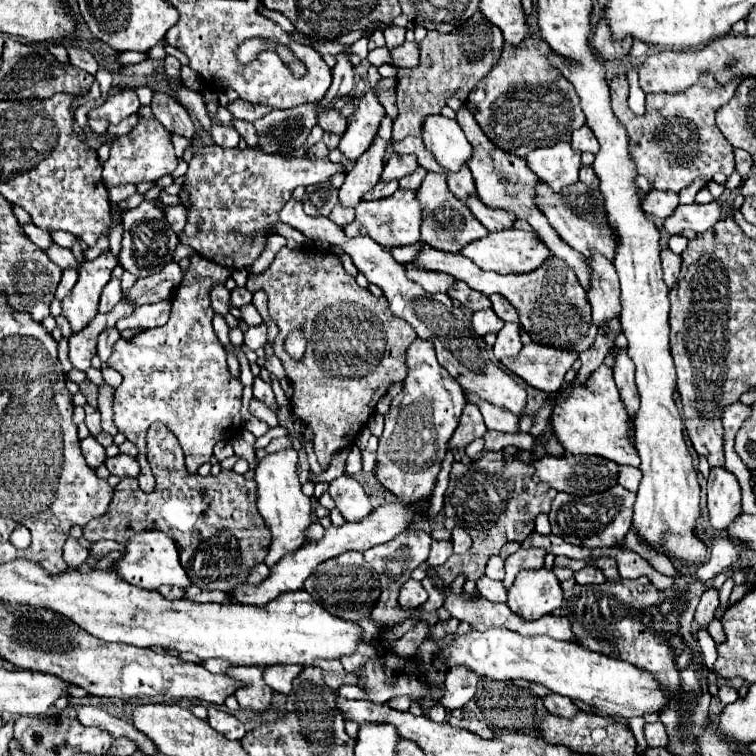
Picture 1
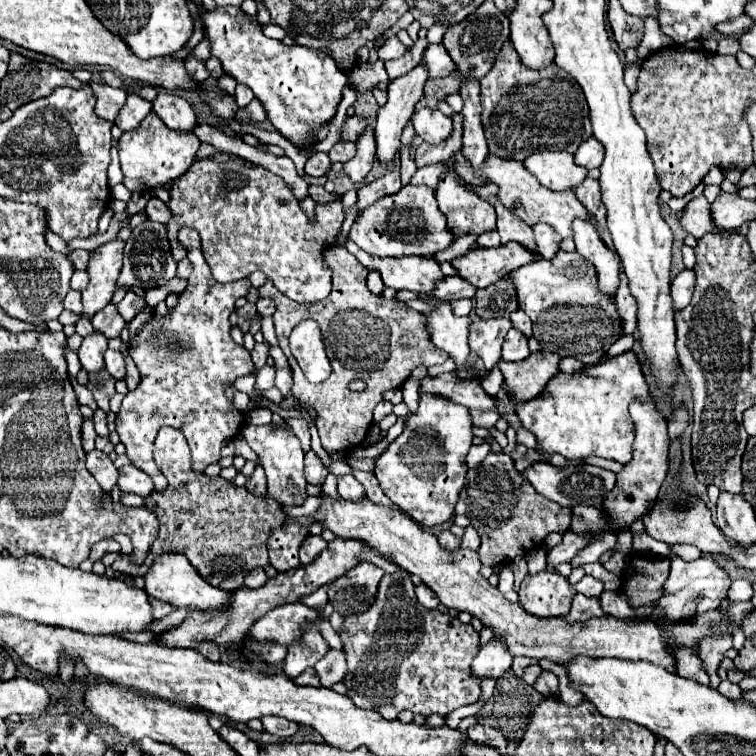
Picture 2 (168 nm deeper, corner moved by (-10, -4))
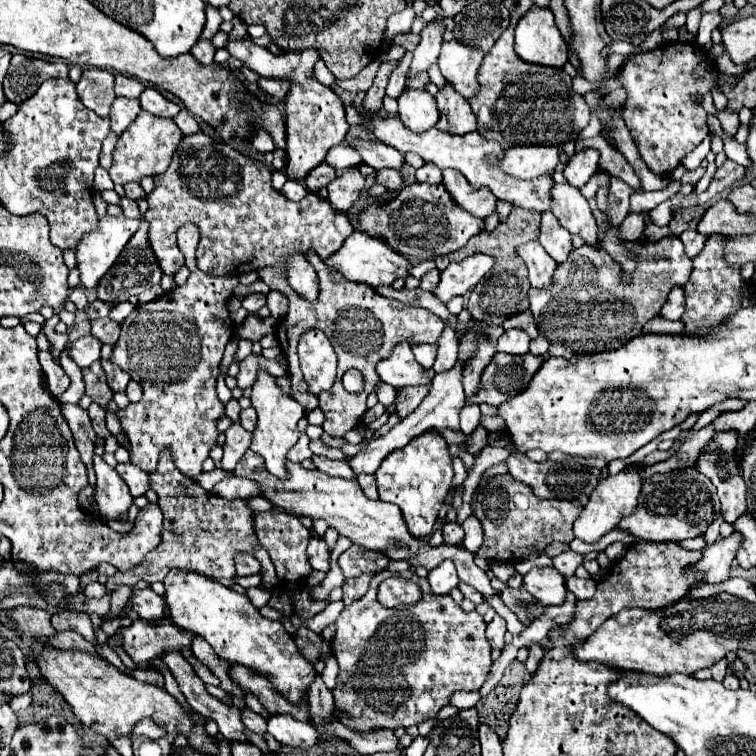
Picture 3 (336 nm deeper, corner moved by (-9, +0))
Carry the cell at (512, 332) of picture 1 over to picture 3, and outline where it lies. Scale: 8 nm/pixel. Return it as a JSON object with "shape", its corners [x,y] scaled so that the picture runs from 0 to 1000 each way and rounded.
{"shape":[[[672,435],[661,443],[661,448],[656,451],[656,462],[661,467],[677,467],[677,470],[693,470],[698,467],[698,456],[701,456],[701,446],[688,438],[688,435]]]}

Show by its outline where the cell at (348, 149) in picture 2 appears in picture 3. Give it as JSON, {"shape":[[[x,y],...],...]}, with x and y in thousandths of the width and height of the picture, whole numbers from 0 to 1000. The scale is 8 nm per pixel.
{"shape":[[[466,184],[463,187],[466,197],[476,202],[479,216],[495,221],[497,226],[519,221],[526,224],[534,216],[534,208],[529,205],[529,200],[521,200],[521,194],[511,194],[511,189],[500,189],[500,187],[484,187],[484,184]]]}

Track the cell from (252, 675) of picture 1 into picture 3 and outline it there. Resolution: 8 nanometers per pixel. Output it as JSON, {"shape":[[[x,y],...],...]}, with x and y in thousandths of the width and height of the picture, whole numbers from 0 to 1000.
{"shape":[[[357,946],[354,948],[354,970],[373,985],[407,991],[418,983],[418,964],[410,956],[392,954],[384,946]]]}

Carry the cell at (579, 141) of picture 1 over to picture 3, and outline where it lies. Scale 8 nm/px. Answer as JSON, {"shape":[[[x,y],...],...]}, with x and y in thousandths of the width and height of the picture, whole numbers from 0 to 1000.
{"shape":[[[775,194],[770,200],[765,200],[746,221],[746,234],[751,237],[754,245],[759,247],[770,247],[791,224],[791,210],[794,202],[786,194]]]}

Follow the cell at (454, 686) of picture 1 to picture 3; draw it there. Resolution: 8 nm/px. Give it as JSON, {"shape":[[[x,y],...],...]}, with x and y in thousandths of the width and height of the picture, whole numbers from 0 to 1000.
{"shape":[[[656,813],[643,832],[643,845],[651,858],[667,858],[667,837],[669,837],[669,821],[661,813]]]}

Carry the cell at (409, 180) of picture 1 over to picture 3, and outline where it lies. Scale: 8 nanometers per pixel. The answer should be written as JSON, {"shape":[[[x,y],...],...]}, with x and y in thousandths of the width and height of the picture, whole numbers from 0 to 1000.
{"shape":[[[561,216],[556,224],[550,224],[550,239],[566,242],[566,245],[579,245],[585,242],[585,226],[574,221],[571,216]]]}

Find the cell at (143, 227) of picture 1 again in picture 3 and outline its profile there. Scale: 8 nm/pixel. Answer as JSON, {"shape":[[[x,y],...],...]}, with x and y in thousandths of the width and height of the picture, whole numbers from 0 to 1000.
{"shape":[[[188,287],[185,303],[175,311],[172,321],[161,329],[161,337],[153,343],[151,353],[135,366],[135,374],[130,374],[127,388],[132,398],[146,398],[146,401],[161,401],[169,398],[172,390],[185,390],[188,385],[212,377],[214,369],[214,356],[209,353],[209,343],[204,343],[204,332],[198,332],[198,321],[196,321],[196,295]]]}

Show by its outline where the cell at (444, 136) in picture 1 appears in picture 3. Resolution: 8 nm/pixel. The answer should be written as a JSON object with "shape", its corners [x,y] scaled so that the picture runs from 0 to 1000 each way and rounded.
{"shape":[[[537,118],[526,128],[526,149],[532,163],[550,173],[558,176],[569,168],[574,168],[582,157],[582,147],[577,139],[577,131],[566,120],[550,120],[550,118]]]}

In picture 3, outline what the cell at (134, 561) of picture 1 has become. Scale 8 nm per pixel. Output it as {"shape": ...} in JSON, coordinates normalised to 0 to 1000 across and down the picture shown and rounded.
{"shape":[[[241,753],[222,755],[217,763],[217,779],[217,790],[225,803],[225,819],[235,829],[246,829],[267,840],[283,856],[291,872],[320,877],[339,890],[354,893],[362,909],[368,909],[368,914],[386,927],[405,922],[407,906],[418,893],[413,877],[397,866],[386,840],[381,840],[373,824],[347,816],[325,787],[312,784],[310,779],[296,776],[278,763],[262,761],[259,755]]]}

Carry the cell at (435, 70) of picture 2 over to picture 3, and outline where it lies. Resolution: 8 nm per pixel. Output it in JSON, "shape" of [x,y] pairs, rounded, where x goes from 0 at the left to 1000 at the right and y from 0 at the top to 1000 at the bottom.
{"shape":[[[587,54],[579,89],[614,131],[624,131],[635,120],[632,91],[638,78],[640,70],[632,65],[614,62],[606,54]]]}

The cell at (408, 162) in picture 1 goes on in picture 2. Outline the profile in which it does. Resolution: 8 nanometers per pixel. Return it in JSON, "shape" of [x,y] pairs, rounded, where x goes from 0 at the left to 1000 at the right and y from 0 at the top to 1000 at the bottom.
{"shape":[[[599,149],[599,173],[586,189],[557,189],[549,200],[549,216],[552,221],[570,218],[570,216],[586,216],[586,210],[597,208],[602,200],[610,197],[610,179],[612,179],[612,152]]]}

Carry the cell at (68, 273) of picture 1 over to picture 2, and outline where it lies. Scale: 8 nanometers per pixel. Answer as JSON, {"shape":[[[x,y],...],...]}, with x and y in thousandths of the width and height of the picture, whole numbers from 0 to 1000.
{"shape":[[[91,385],[89,393],[86,393],[86,398],[83,398],[83,403],[86,403],[89,411],[94,411],[94,414],[99,414],[99,417],[107,417],[107,414],[110,414],[107,388],[102,388],[102,385]]]}

